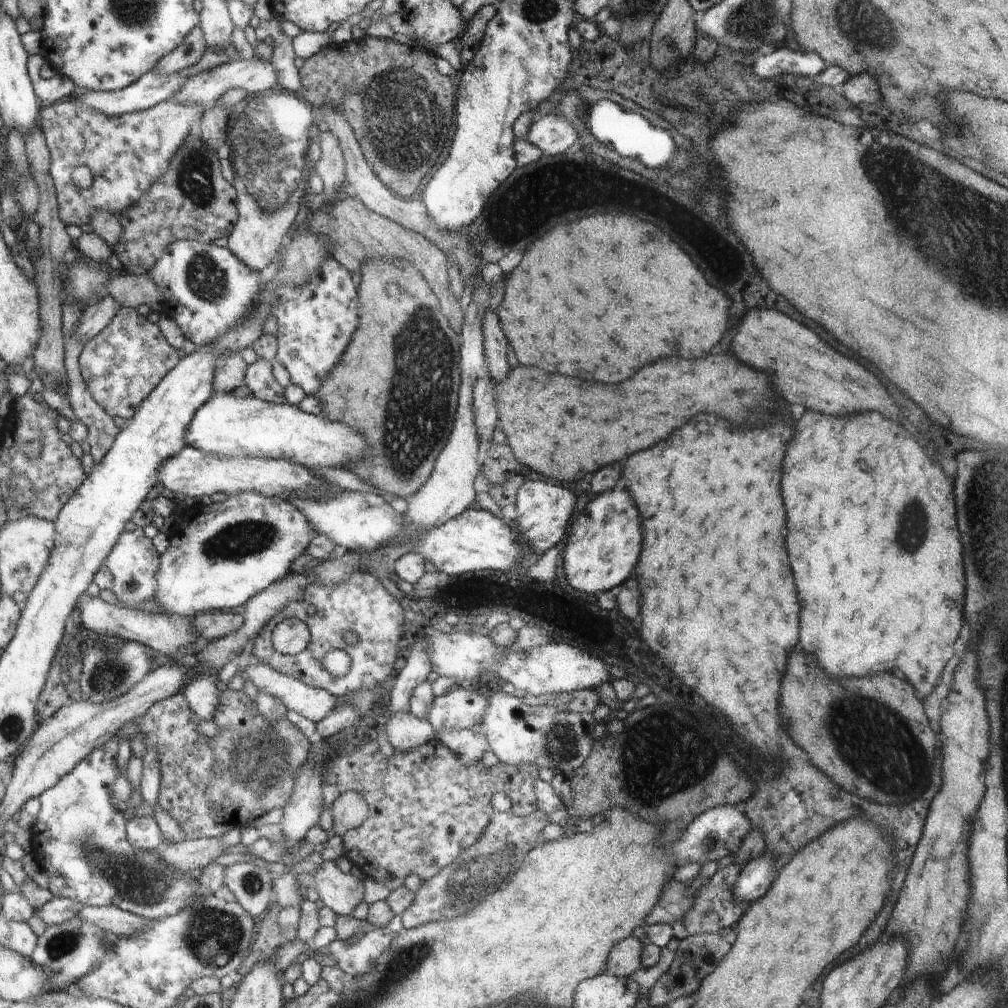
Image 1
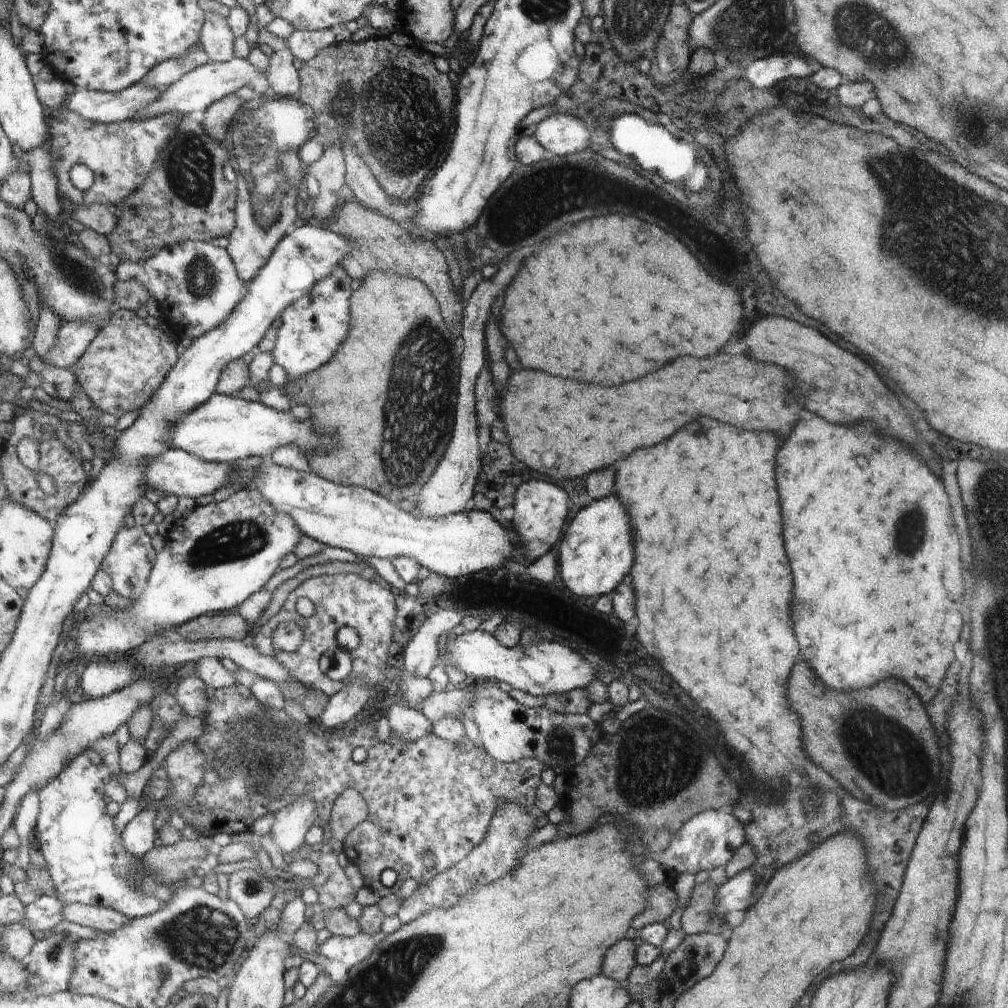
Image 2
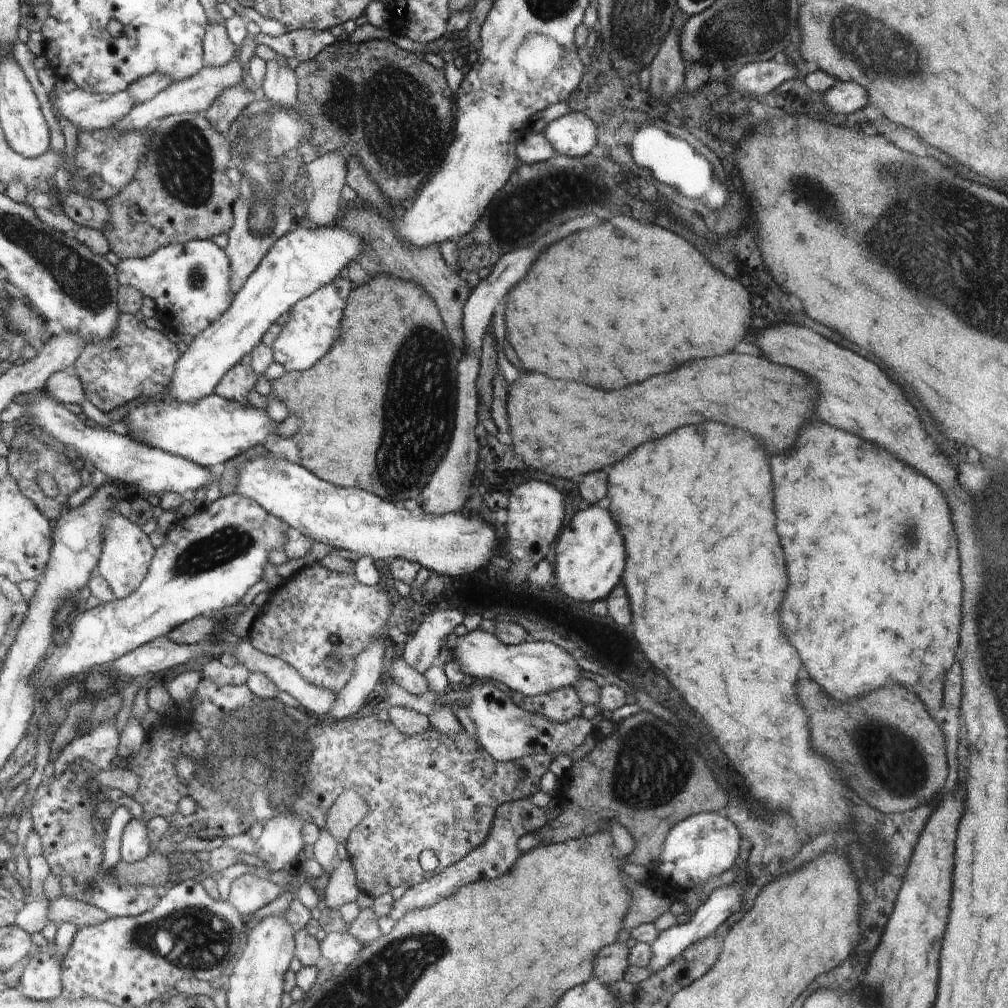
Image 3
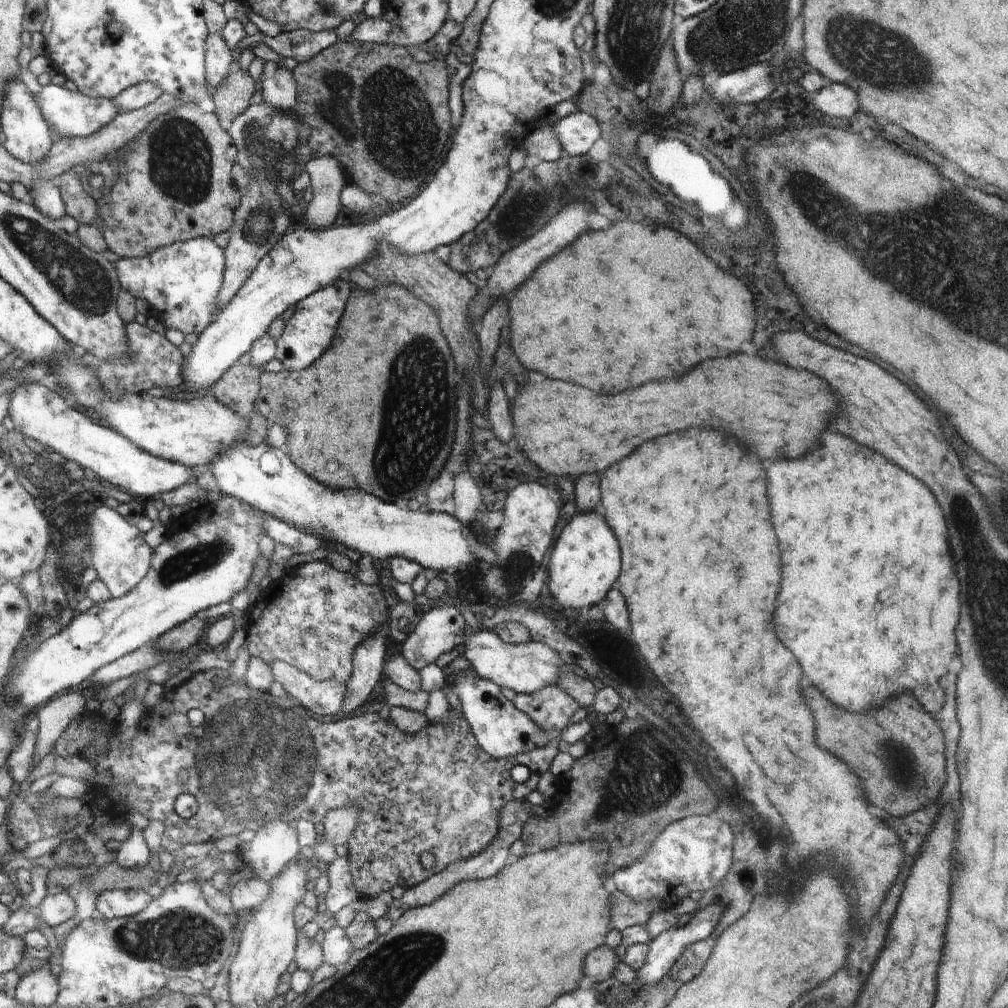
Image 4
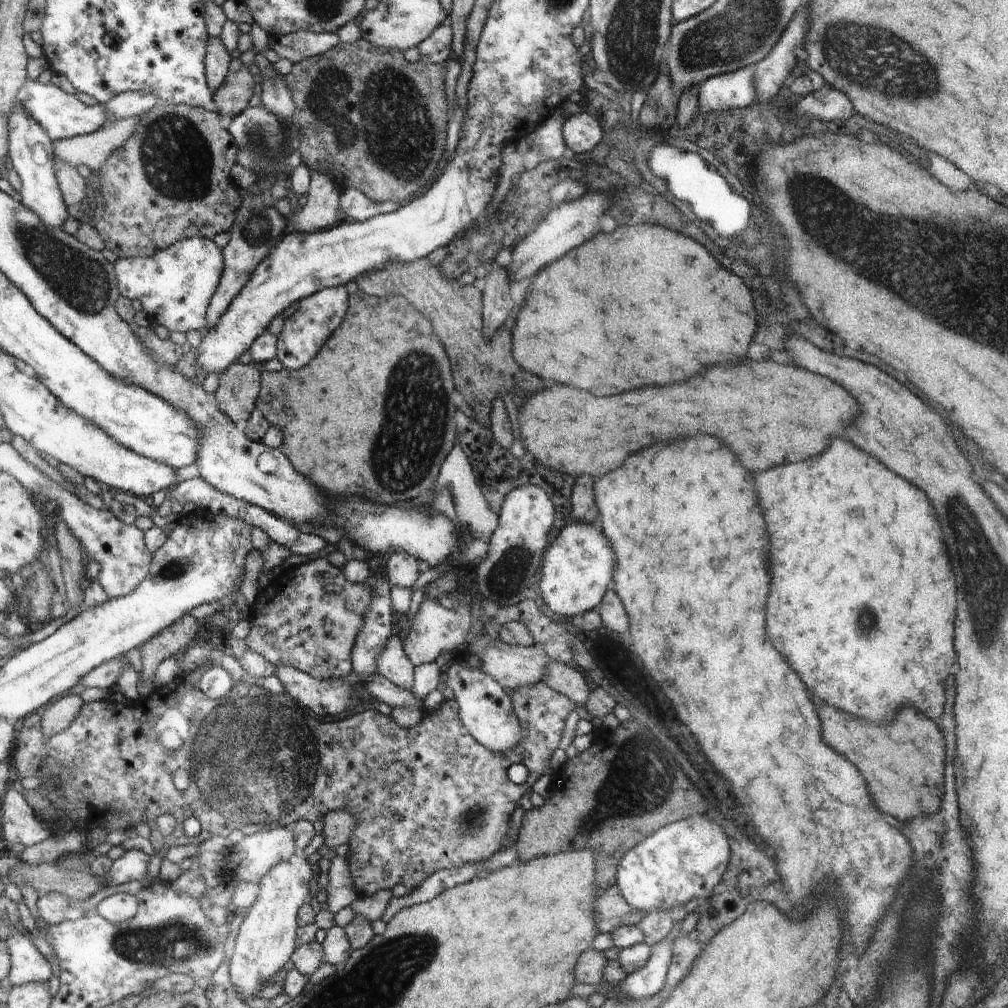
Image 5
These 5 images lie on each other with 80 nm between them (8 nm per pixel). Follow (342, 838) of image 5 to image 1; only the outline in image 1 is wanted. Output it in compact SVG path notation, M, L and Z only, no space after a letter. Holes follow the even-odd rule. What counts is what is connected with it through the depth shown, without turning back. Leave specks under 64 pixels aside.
M344 790L332 804L334 828L331 834L342 837L361 826L368 819L368 804L358 792Z

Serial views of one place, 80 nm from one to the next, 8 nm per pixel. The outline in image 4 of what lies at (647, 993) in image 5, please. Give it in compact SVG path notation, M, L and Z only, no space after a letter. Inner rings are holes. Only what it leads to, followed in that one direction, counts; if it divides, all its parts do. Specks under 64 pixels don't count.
M715 900L712 904L700 909L694 914L690 921L683 925L677 925L676 927L669 928L664 932L661 932L656 938L653 938L649 945L648 958L646 959L645 966L637 971L637 978L640 982L646 982L646 984L656 984L662 980L662 977L672 968L674 962L678 960L678 957L696 941L704 939L710 939L715 926L721 919L723 913L723 906L719 903L720 900Z

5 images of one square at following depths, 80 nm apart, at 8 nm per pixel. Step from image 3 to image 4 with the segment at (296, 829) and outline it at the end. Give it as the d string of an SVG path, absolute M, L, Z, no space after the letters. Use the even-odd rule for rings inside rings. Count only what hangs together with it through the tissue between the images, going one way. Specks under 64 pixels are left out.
M274 819L270 824L266 824L266 828L260 828L255 833L252 841L244 841L239 849L234 852L242 854L247 865L252 866L258 872L258 878L270 883L290 862L301 856L296 825Z

